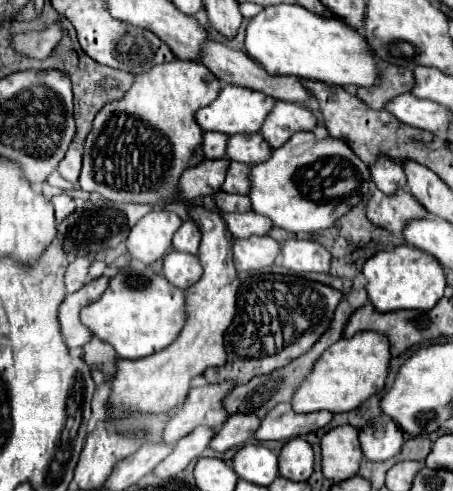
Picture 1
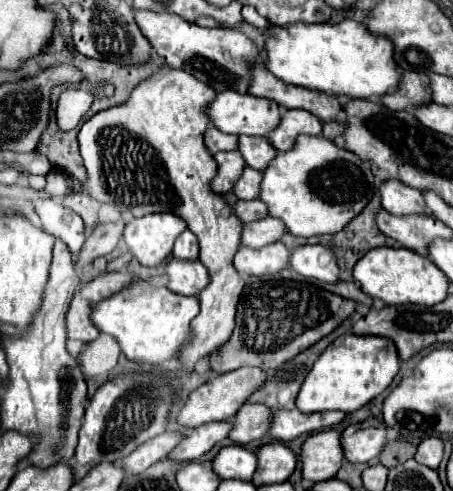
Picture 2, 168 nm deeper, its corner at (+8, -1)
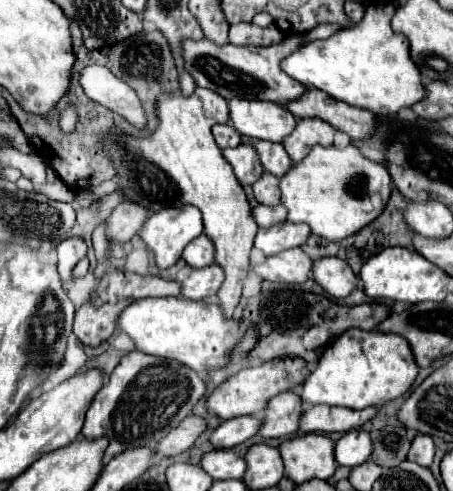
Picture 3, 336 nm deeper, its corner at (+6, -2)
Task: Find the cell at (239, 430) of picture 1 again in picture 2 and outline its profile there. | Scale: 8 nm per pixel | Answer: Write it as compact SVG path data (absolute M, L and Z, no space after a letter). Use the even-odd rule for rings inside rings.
M246 403L238 413L234 421L234 429L230 433L230 439L244 445L256 439L266 437L270 425L272 425L274 409L260 403Z

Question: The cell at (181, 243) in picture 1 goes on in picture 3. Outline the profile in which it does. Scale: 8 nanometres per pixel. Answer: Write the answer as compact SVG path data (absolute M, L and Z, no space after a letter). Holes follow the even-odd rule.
M200 234L198 238L194 238L186 248L184 248L184 254L182 258L186 260L188 266L192 268L202 268L202 266L208 266L214 262L214 246L210 242L208 236Z

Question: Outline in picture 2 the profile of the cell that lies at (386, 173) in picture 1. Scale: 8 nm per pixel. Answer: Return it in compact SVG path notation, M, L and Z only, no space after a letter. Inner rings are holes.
M386 181L380 187L382 193L382 207L392 215L412 215L422 213L430 215L424 195L418 189L412 189L400 181Z

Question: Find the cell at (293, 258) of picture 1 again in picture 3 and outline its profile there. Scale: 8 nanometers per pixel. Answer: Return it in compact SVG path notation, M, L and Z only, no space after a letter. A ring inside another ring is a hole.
M324 256L312 264L314 280L332 296L344 298L354 290L356 276L350 270L350 266L336 258L336 256Z

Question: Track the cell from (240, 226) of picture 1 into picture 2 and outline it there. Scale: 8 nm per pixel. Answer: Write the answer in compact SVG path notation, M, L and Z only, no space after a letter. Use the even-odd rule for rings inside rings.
M260 219L256 223L246 223L244 231L242 231L242 245L252 247L252 249L260 249L264 245L276 243L282 239L282 235L286 233L284 221L280 219Z

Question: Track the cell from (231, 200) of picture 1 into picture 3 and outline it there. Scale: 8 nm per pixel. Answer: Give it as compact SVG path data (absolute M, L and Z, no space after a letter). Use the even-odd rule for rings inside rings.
M258 204L256 208L252 208L252 216L256 220L256 224L260 228L266 228L266 226L272 226L272 224L278 224L278 222L284 222L286 220L286 208L284 206L264 206L264 204Z

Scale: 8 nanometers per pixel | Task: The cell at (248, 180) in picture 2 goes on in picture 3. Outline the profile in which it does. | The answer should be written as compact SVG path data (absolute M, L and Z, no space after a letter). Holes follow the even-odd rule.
M264 172L262 178L258 178L258 182L252 184L252 190L254 190L254 198L260 204L268 204L268 206L280 204L280 188L278 188L278 178L274 174Z

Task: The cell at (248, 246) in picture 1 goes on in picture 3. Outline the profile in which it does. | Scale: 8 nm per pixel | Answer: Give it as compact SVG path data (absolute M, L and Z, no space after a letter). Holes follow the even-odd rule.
M290 248L276 256L268 256L260 264L254 264L252 270L270 282L300 284L308 280L312 270L312 260L300 248Z

